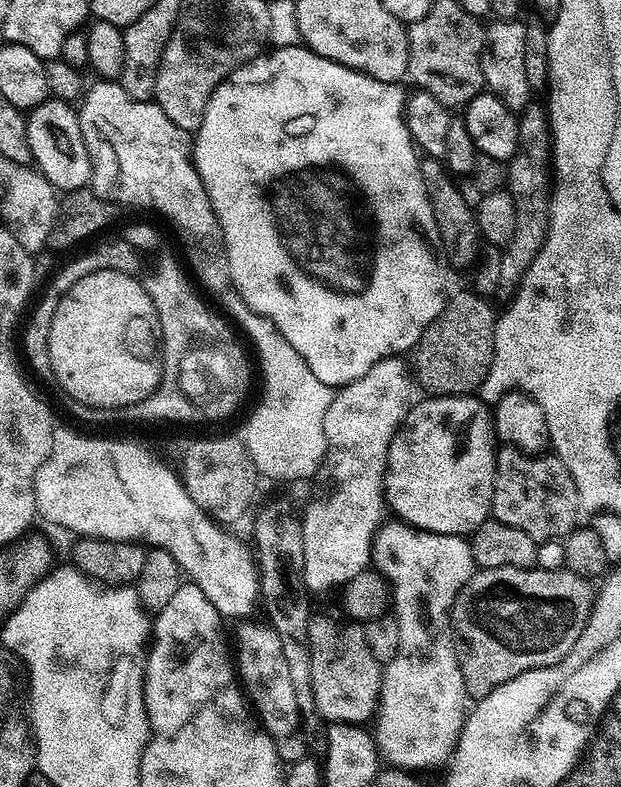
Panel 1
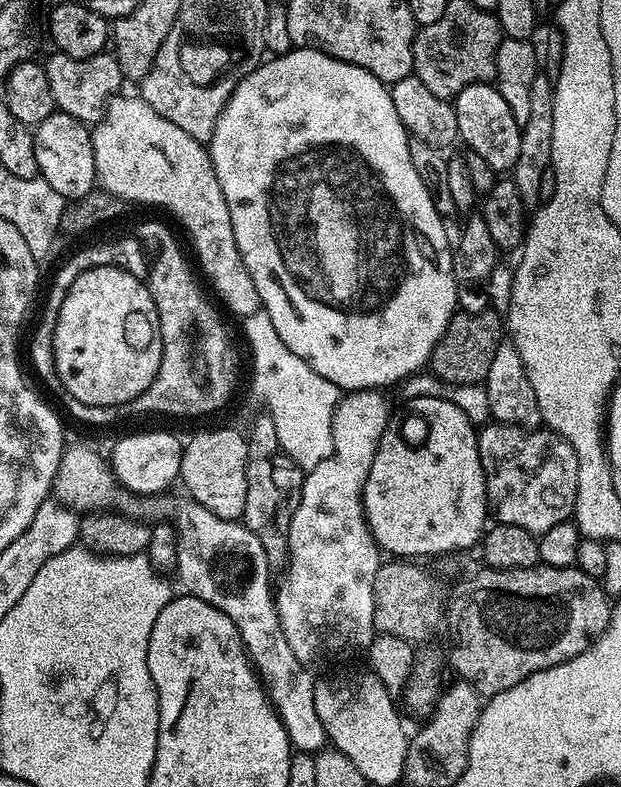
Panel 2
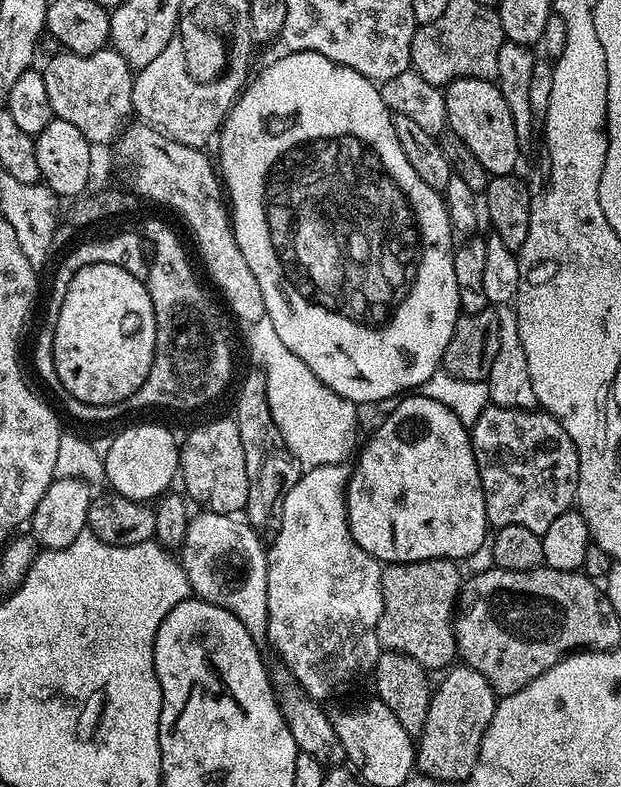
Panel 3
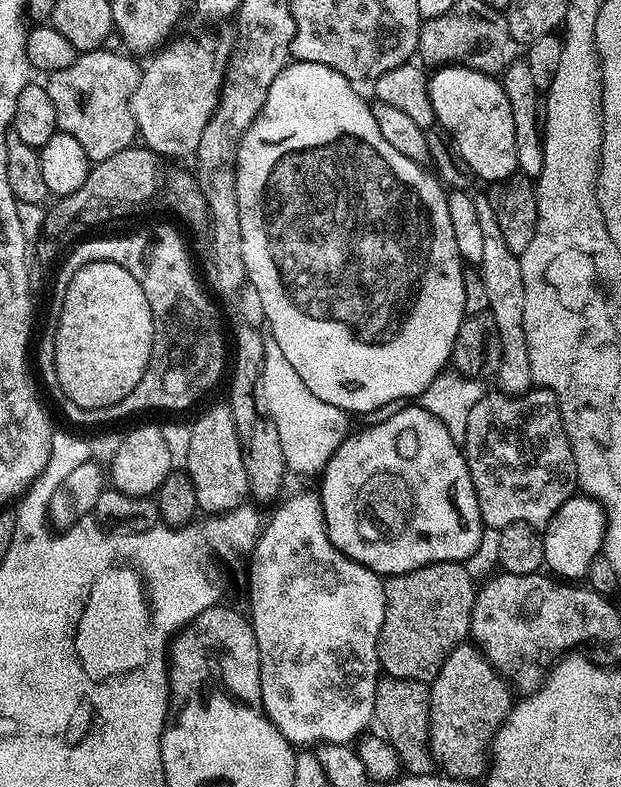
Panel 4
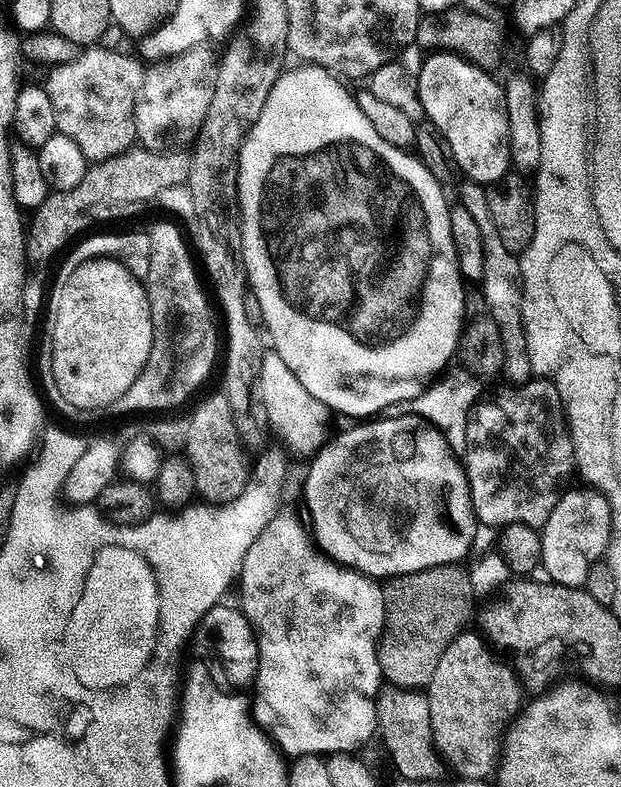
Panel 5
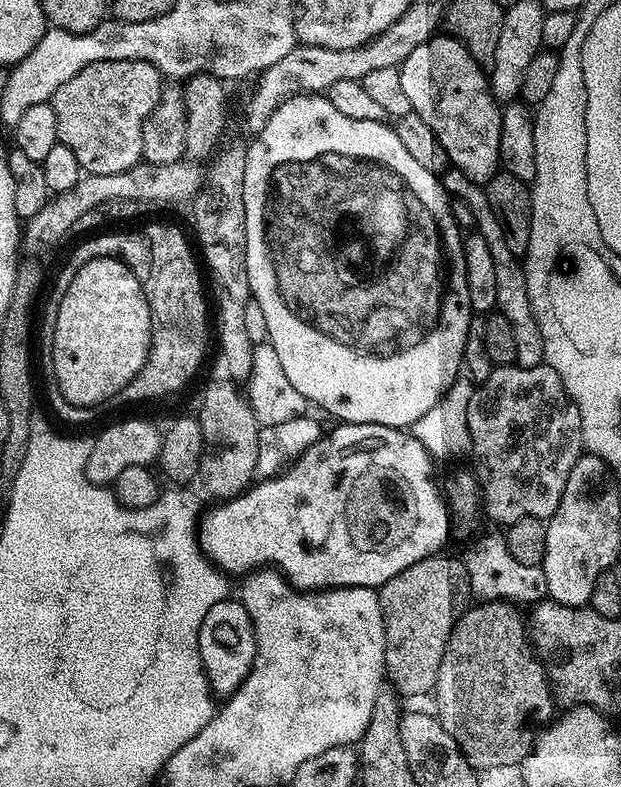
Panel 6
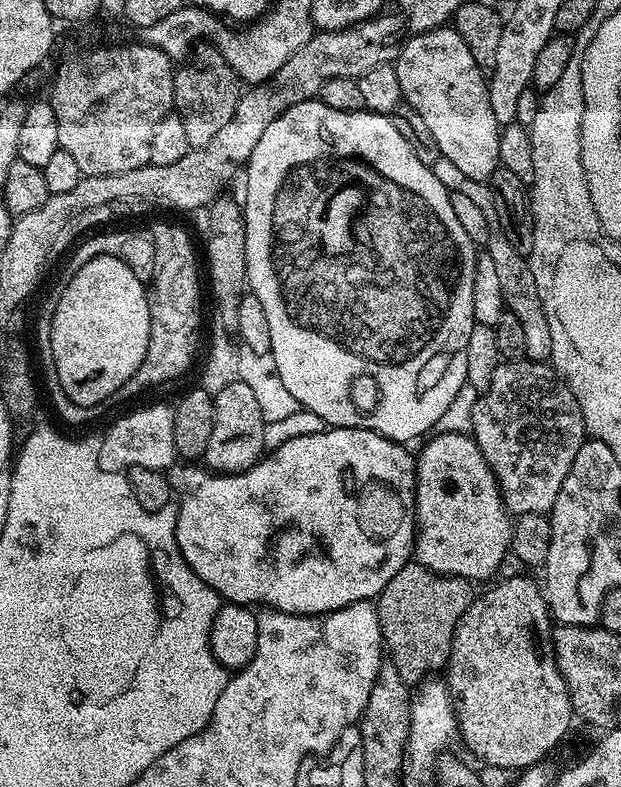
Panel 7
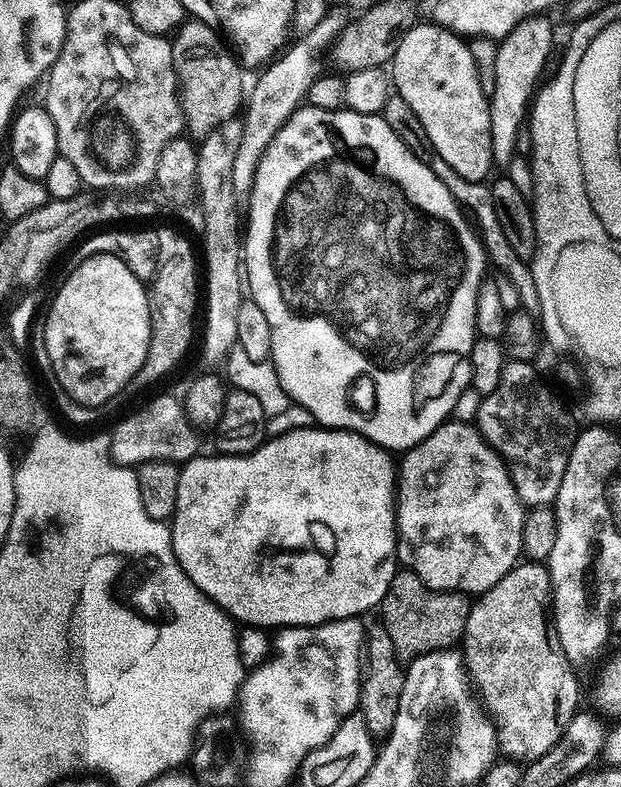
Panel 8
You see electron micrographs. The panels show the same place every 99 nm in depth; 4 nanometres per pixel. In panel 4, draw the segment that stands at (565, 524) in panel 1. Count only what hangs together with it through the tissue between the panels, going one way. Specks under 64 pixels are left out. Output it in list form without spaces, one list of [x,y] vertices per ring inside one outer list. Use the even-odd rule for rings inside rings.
[[[533,387],[525,396],[505,396],[499,390],[492,390],[476,402],[466,421],[462,451],[474,490],[478,498],[480,521],[485,529],[499,530],[514,522],[526,522],[537,530],[554,518],[558,509],[572,496],[577,495],[574,454],[570,438],[563,428],[562,414],[555,394],[548,388]]]

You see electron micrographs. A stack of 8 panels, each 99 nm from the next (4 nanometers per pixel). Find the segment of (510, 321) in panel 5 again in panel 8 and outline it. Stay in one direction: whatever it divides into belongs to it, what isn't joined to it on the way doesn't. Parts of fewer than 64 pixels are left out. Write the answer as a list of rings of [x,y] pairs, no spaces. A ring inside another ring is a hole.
[[[433,155],[430,163],[434,174],[438,174],[438,178],[442,178],[442,182],[448,187],[450,194],[474,217],[480,242],[484,245],[489,261],[493,265],[497,264],[508,275],[509,282],[516,287],[516,292],[520,295],[521,302],[524,303],[521,304],[523,311],[539,313],[538,289],[534,284],[534,274],[529,261],[518,258],[518,254],[514,254],[514,246],[510,246],[510,242],[506,242],[506,234],[502,234],[502,226],[498,223],[498,214],[494,214],[494,202],[489,185],[484,182],[470,182],[466,178],[462,178],[462,174],[458,174],[458,170],[446,166],[446,162],[442,162],[442,158],[438,155]],[[474,215],[476,215],[476,220]]]

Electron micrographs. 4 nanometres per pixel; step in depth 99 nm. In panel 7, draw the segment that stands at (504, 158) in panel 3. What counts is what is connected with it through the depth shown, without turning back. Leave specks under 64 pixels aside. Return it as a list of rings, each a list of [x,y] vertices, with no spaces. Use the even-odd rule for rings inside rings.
[[[445,26],[417,36],[410,36],[404,47],[400,49],[400,54],[394,63],[401,97],[406,101],[409,109],[422,116],[427,128],[434,134],[434,141],[438,144],[441,157],[454,162],[454,166],[458,166],[458,170],[462,170],[466,178],[488,181],[494,170],[500,167],[498,146],[502,125],[494,118],[494,110],[490,110],[490,94],[485,73],[474,62],[474,54],[470,54],[470,46],[462,42],[455,27]]]

